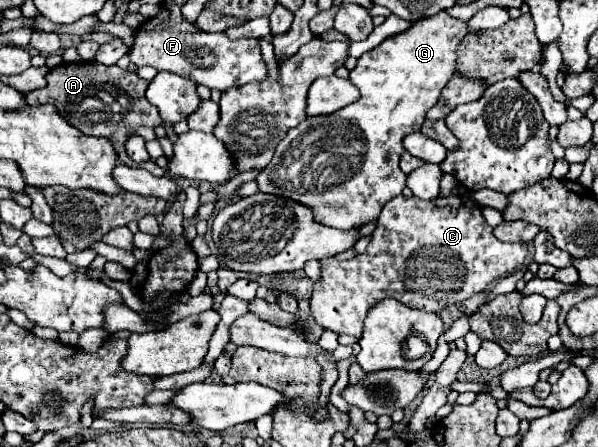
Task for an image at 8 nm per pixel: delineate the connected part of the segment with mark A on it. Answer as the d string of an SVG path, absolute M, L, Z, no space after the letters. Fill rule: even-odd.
M96 60L92 62L76 62L76 64L60 64L52 68L46 76L48 84L44 88L32 90L24 94L26 104L52 104L60 112L60 116L70 122L74 128L84 132L86 136L96 136L96 138L106 138L112 142L114 150L118 152L118 160L129 167L142 167L154 176L161 177L166 174L165 170L156 163L136 164L124 150L124 144L132 132L132 128L138 126L150 126L154 128L156 124L162 124L162 118L158 116L158 108L154 108L144 92L150 82L142 80L136 72L122 70L118 66L102 66Z

